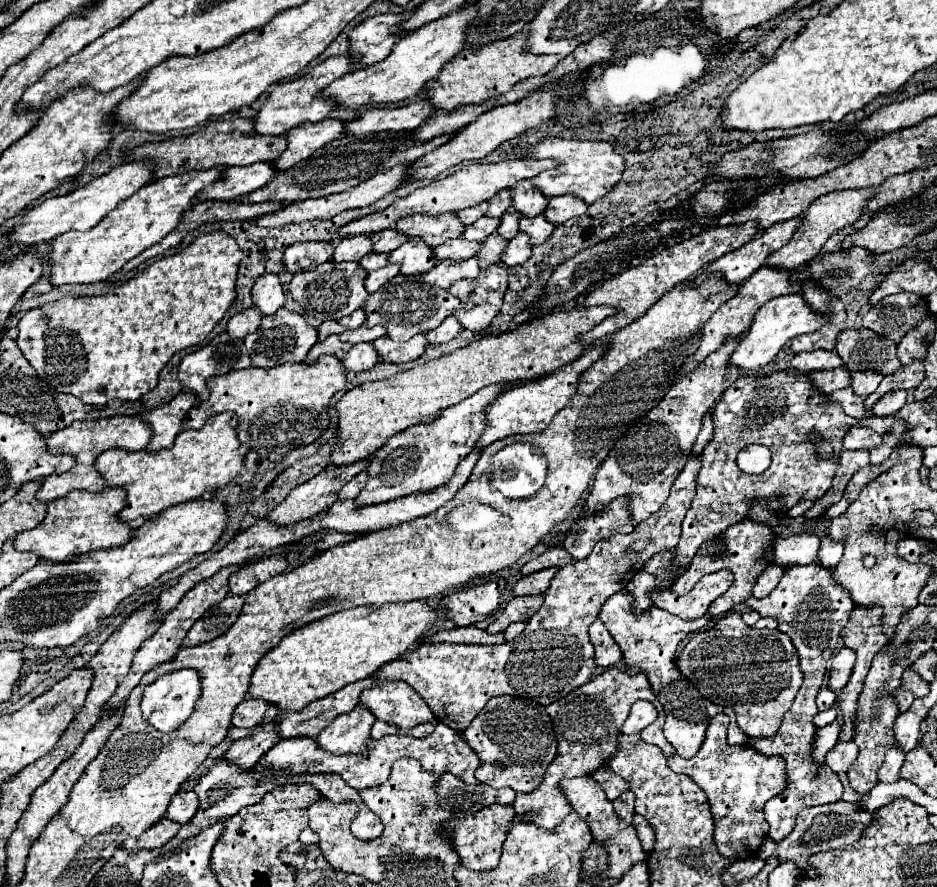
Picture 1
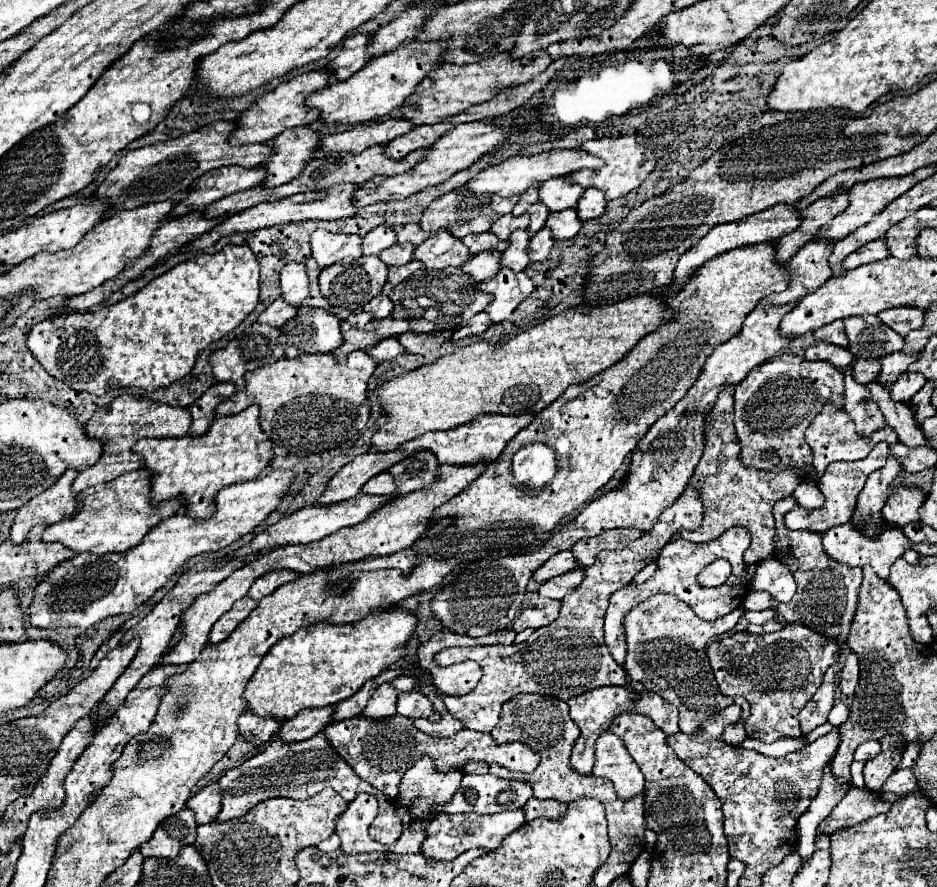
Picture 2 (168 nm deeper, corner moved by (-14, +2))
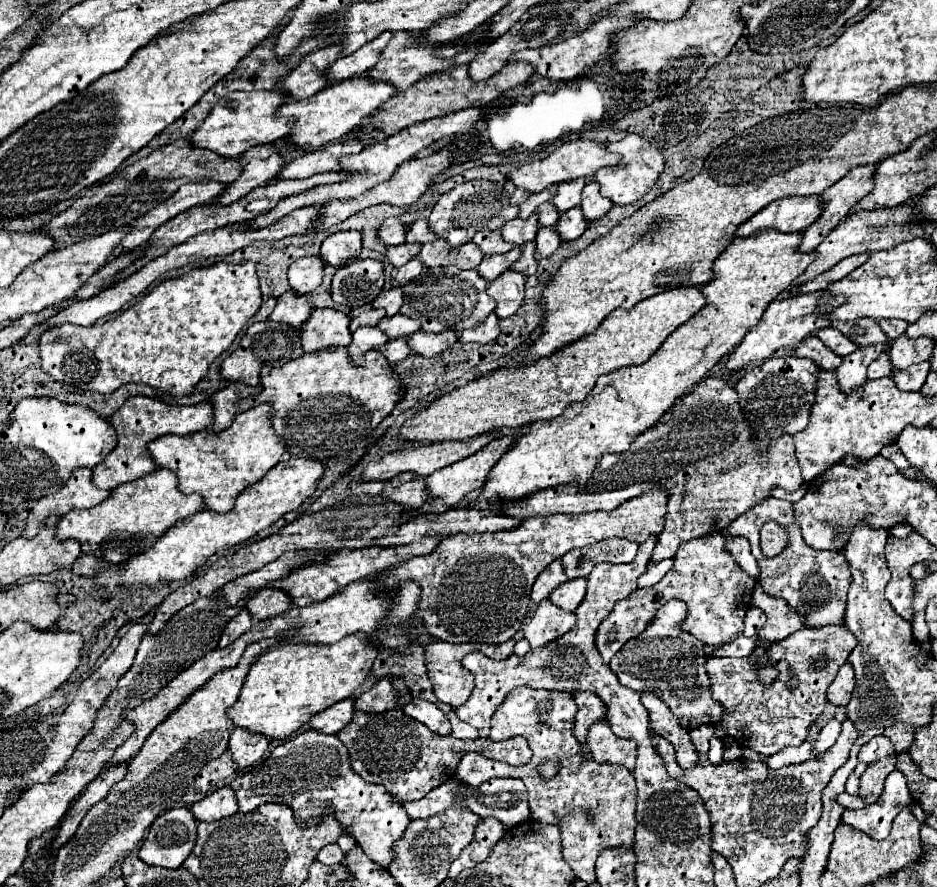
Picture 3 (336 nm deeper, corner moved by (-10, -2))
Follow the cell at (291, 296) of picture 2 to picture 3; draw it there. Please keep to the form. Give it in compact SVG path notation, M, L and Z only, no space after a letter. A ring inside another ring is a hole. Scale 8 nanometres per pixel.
M302 257L294 261L288 269L288 281L290 287L296 293L310 293L314 291L324 277L324 261L320 257Z

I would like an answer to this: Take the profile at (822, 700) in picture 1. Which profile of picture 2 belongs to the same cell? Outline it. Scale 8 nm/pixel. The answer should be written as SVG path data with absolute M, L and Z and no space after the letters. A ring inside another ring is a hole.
M838 701L834 707L832 707L832 711L830 711L830 717L828 717L828 721L832 723L832 725L840 725L840 723L844 723L848 719L848 705L846 703L842 703L842 701Z

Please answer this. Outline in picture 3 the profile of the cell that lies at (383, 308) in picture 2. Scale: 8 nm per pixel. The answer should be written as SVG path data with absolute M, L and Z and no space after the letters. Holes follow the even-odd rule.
M400 289L382 291L374 299L374 307L376 309L386 309L386 315L396 315L398 309L400 309L400 305L402 305L402 291Z

